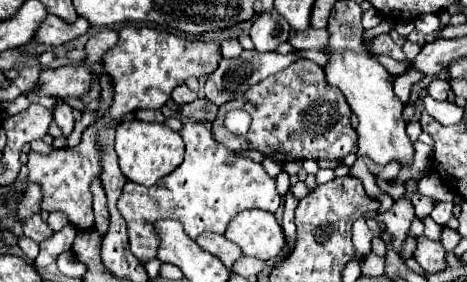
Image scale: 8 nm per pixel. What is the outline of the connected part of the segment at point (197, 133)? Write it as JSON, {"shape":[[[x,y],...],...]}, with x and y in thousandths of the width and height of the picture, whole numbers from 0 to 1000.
{"shape":[[[396,429],[383,472],[396,500],[396,571],[328,663],[272,642],[259,699],[251,706],[251,741],[272,791],[281,897],[302,940],[336,918],[336,883],[345,869],[340,826],[332,819],[336,784],[375,777],[392,798],[409,848],[422,848],[430,826],[478,833],[503,762],[525,741],[563,741],[589,755],[602,720],[589,635],[572,621],[559,578],[507,557],[486,521],[469,514],[435,436]]]}

